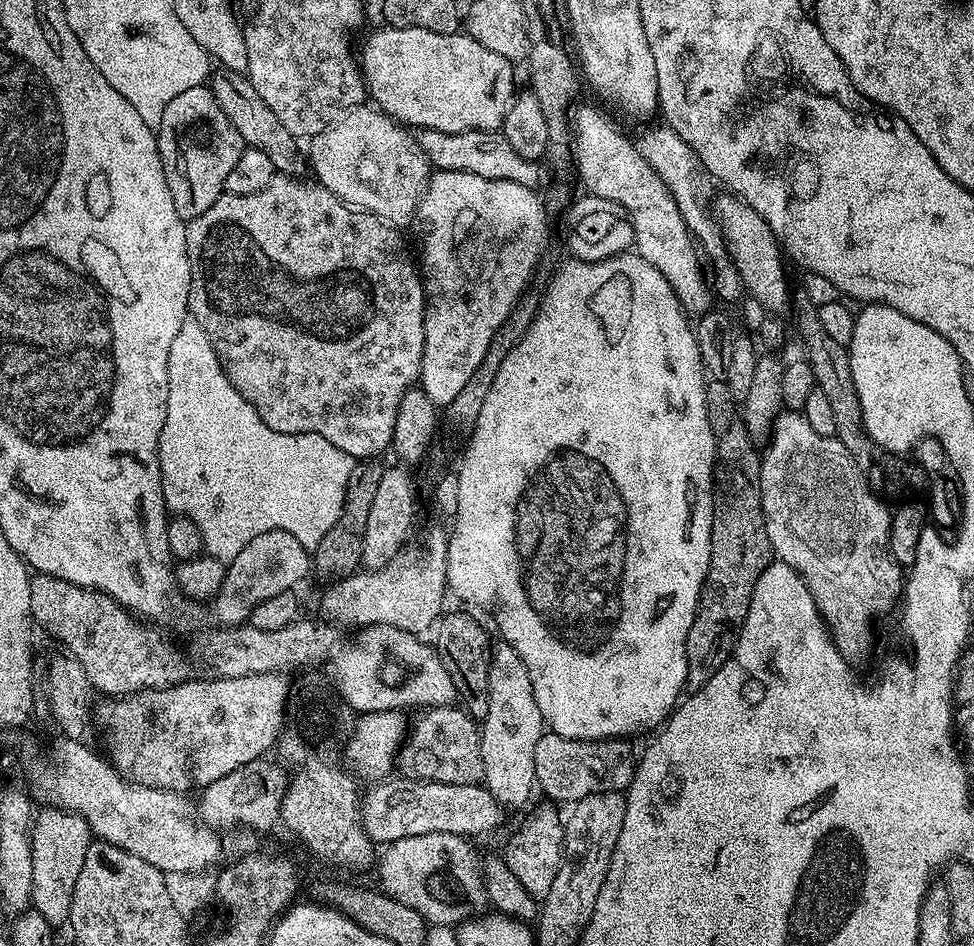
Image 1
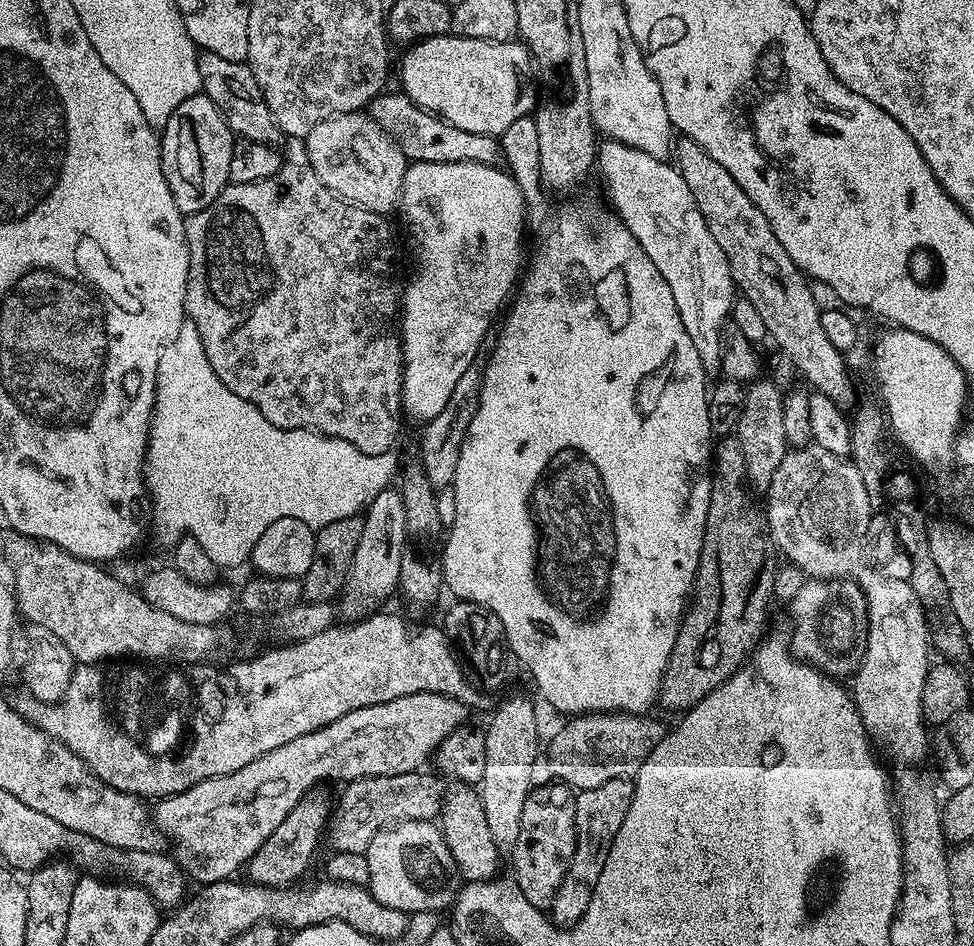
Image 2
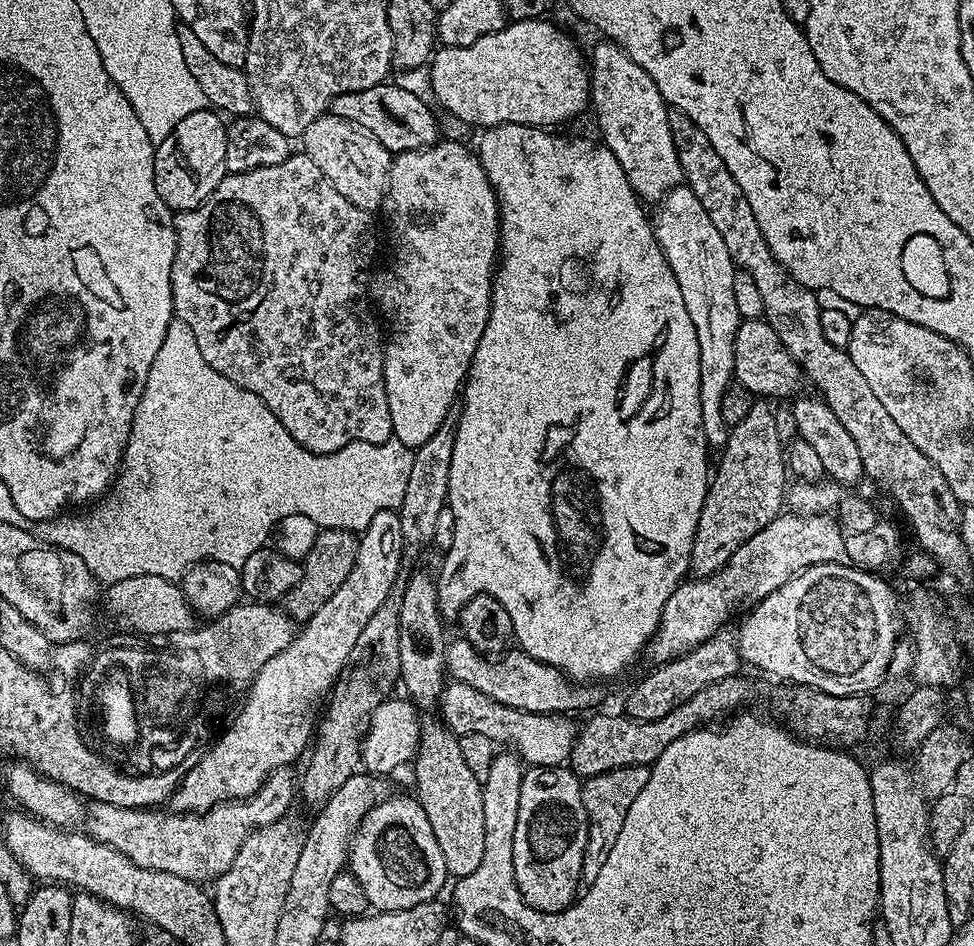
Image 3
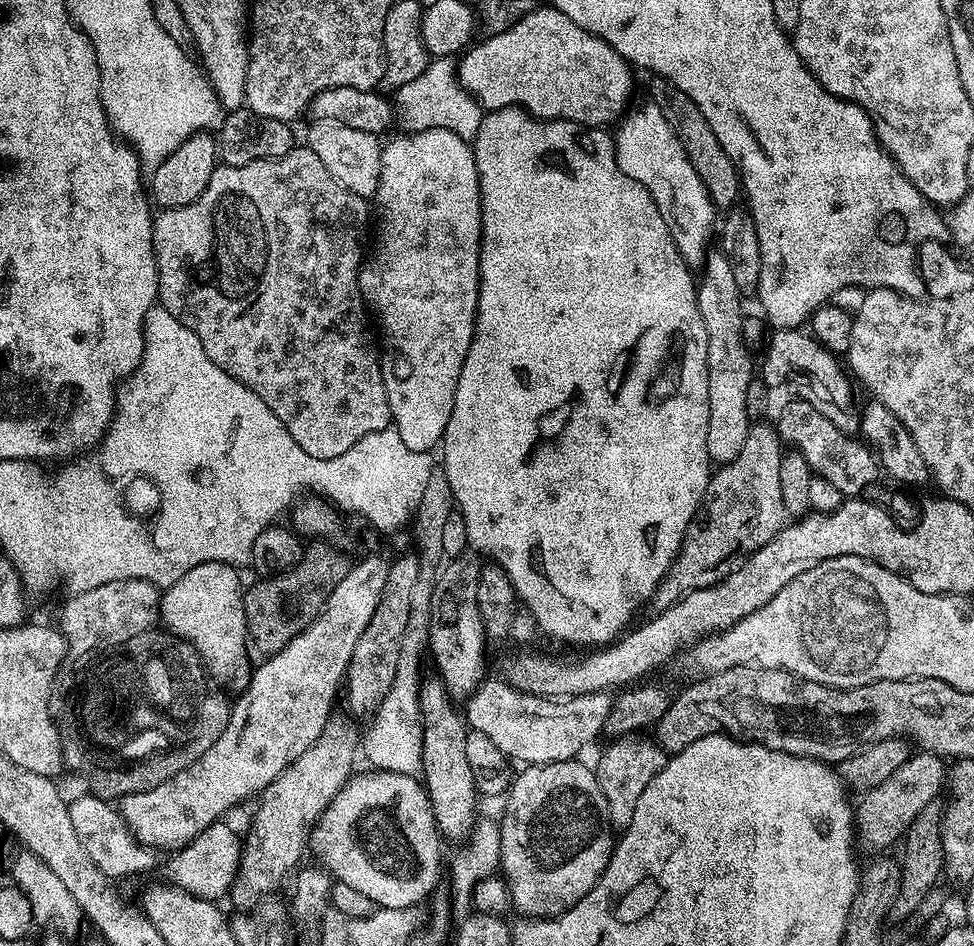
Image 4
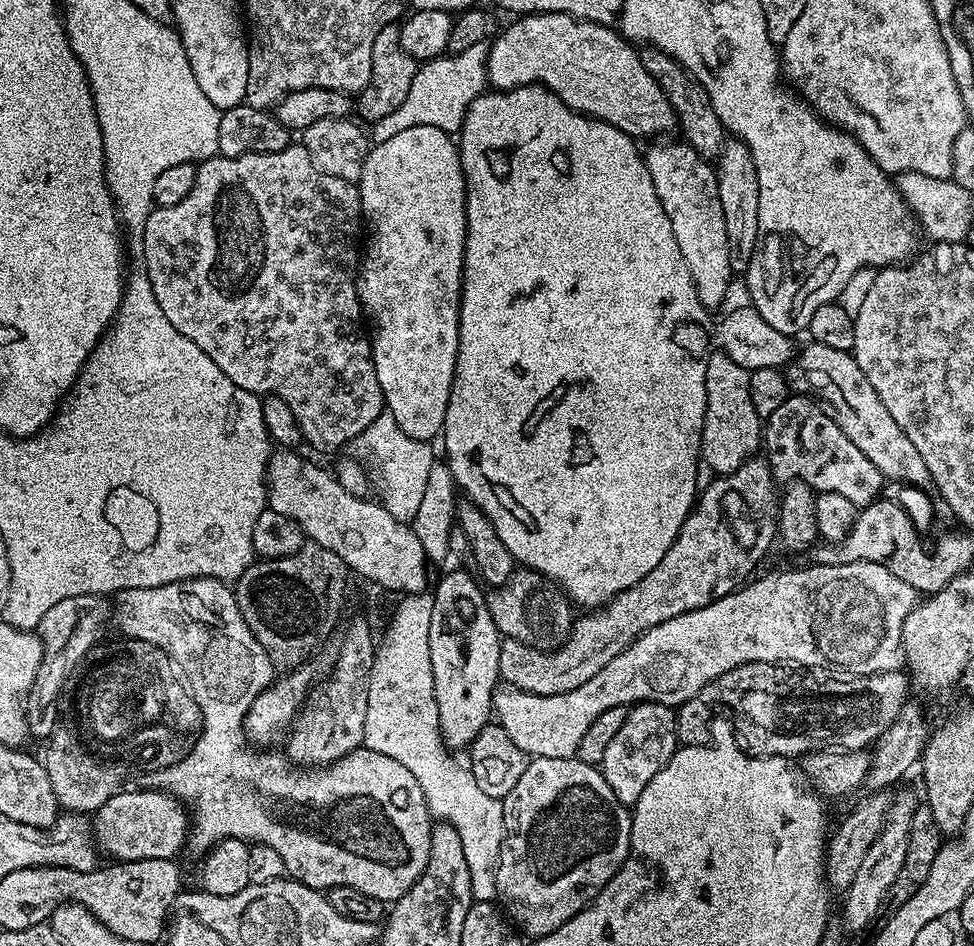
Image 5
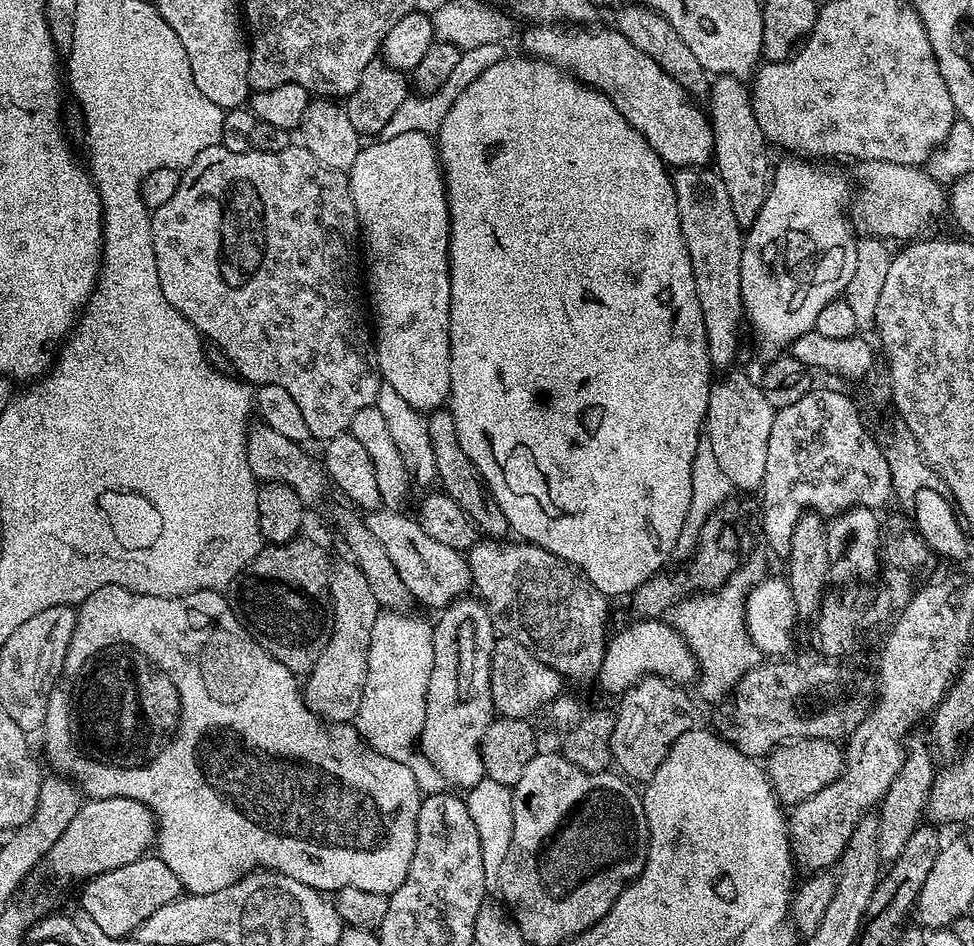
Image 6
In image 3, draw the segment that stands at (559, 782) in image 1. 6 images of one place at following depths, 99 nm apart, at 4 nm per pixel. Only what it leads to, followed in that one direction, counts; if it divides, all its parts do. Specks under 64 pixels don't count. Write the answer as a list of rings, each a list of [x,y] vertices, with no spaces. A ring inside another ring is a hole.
[[[737,674],[706,686],[706,690],[698,690],[698,694],[694,694],[694,698],[682,702],[682,706],[678,706],[661,719],[633,720],[627,714],[592,716],[585,724],[582,724],[577,733],[572,747],[570,767],[577,776],[587,778],[600,776],[603,772],[609,772],[615,768],[638,766],[639,764],[650,766],[656,762],[671,742],[676,742],[687,732],[696,731],[698,727],[696,715],[699,712],[701,718],[704,719],[701,721],[704,722],[708,722],[712,712],[735,713],[737,710],[743,709],[740,707],[747,702],[751,692],[751,682],[744,677],[744,674]]]

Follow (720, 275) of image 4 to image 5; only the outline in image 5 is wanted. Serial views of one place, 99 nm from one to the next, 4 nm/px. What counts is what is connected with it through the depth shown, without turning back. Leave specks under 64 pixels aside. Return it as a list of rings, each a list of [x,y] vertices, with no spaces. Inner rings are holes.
[[[709,351],[706,362],[706,418],[700,435],[703,463],[716,474],[733,472],[753,459],[761,448],[762,418],[758,410],[754,410],[754,402],[750,402],[750,372],[738,366],[725,352]]]

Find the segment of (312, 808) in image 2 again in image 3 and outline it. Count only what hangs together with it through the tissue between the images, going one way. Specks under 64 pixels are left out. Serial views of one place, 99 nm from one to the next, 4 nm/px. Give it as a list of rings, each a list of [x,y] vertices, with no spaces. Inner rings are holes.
[[[389,598],[382,602],[382,606],[378,606],[378,610],[374,610],[370,622],[366,622],[362,634],[358,634],[358,642],[354,642],[354,650],[350,650],[350,661],[355,663],[334,685],[334,693],[330,698],[332,701],[328,704],[328,720],[321,724],[319,721],[314,736],[314,751],[307,757],[308,769],[304,772],[304,780],[302,776],[298,784],[299,795],[305,796],[314,806],[324,805],[338,790],[338,786],[342,786],[342,782],[361,771],[362,745],[364,735],[368,732],[368,723],[372,712],[386,699],[386,692],[380,688],[388,688],[392,683],[395,685],[400,674],[399,637],[400,601]]]

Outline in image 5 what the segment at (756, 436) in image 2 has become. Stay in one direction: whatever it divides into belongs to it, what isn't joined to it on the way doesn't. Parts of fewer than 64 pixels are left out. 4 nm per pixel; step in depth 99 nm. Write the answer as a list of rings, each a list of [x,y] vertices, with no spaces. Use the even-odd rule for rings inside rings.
[[[753,458],[738,466],[738,470],[717,475],[699,493],[678,538],[674,538],[670,550],[662,554],[662,562],[658,562],[658,566],[654,566],[654,570],[650,570],[650,574],[646,574],[642,582],[622,590],[607,604],[584,614],[581,620],[579,617],[558,650],[532,648],[520,640],[501,639],[501,653],[498,654],[499,679],[507,687],[543,696],[578,690],[578,686],[590,682],[590,678],[594,678],[594,674],[598,674],[598,670],[602,670],[606,662],[618,658],[618,654],[622,654],[622,650],[630,647],[639,636],[646,634],[646,630],[662,622],[670,622],[670,618],[678,618],[678,614],[683,612],[704,608],[741,587],[753,575],[751,572],[759,566],[760,559],[767,554],[772,540],[774,544],[777,539],[777,515],[778,484],[772,479],[772,470],[768,467],[767,459]]]

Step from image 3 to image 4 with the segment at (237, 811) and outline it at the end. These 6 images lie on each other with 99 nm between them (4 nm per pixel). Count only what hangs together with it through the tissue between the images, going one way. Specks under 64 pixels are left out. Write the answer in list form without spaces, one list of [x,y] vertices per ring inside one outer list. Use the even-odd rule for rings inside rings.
[[[78,797],[69,803],[68,813],[78,838],[84,843],[86,854],[90,854],[103,875],[113,878],[134,876],[138,872],[148,872],[155,866],[157,849],[139,844],[119,811],[109,801],[100,797]]]

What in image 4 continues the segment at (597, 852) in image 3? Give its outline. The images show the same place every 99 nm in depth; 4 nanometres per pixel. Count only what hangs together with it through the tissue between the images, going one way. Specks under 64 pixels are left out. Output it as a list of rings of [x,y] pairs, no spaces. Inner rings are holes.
[[[633,734],[613,739],[612,744],[600,756],[600,761],[594,764],[596,781],[602,790],[602,798],[606,798],[608,821],[613,829],[623,830],[634,818],[634,806],[638,806],[638,798],[642,798],[642,790],[663,769],[666,759],[664,749],[655,739],[643,740],[643,735]]]

